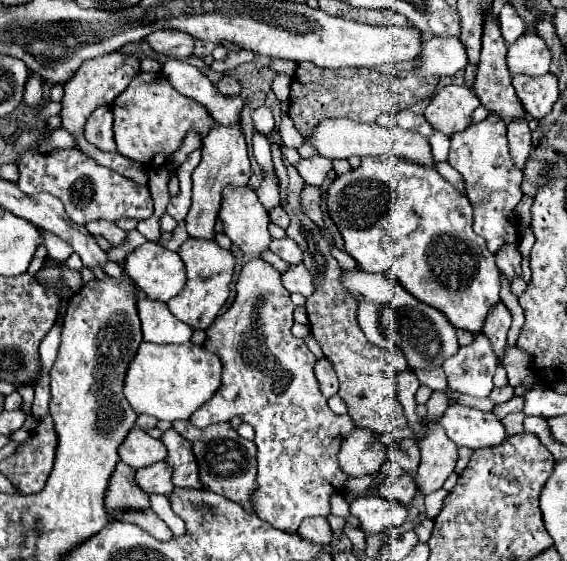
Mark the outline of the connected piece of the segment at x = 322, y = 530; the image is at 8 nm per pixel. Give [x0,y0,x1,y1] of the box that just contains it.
[297,516,333,544]

